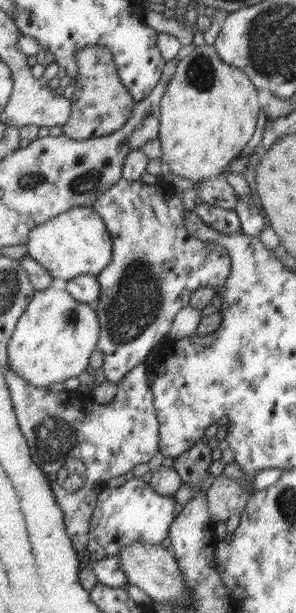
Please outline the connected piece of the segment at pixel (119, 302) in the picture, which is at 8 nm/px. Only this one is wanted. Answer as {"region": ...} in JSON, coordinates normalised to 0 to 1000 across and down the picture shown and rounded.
{"region":[[[416,289],[405,290],[378,305],[368,305],[324,328],[311,338],[324,343],[324,347],[338,351],[345,361],[355,364],[361,375],[378,382],[378,421],[372,431],[328,450],[331,463],[338,465],[334,491],[318,501],[324,512],[331,514],[331,525],[338,525],[341,538],[328,556],[328,569],[348,576],[348,597],[351,615],[365,623],[378,626],[399,626],[405,620],[419,617],[449,599],[459,599],[470,592],[486,592],[493,579],[514,569],[527,569],[527,563],[564,546],[581,537],[581,524],[595,517],[595,511],[622,501],[642,499],[642,486],[655,475],[672,470],[713,468],[716,471],[736,471],[736,468],[757,468],[770,449],[777,449],[777,436],[784,434],[784,424],[770,409],[740,396],[689,396],[686,390],[669,390],[662,385],[649,385],[632,375],[625,365],[625,341],[615,331],[611,318],[601,316],[561,295],[537,292],[520,300],[493,300],[476,292],[466,295],[432,295]]]}

